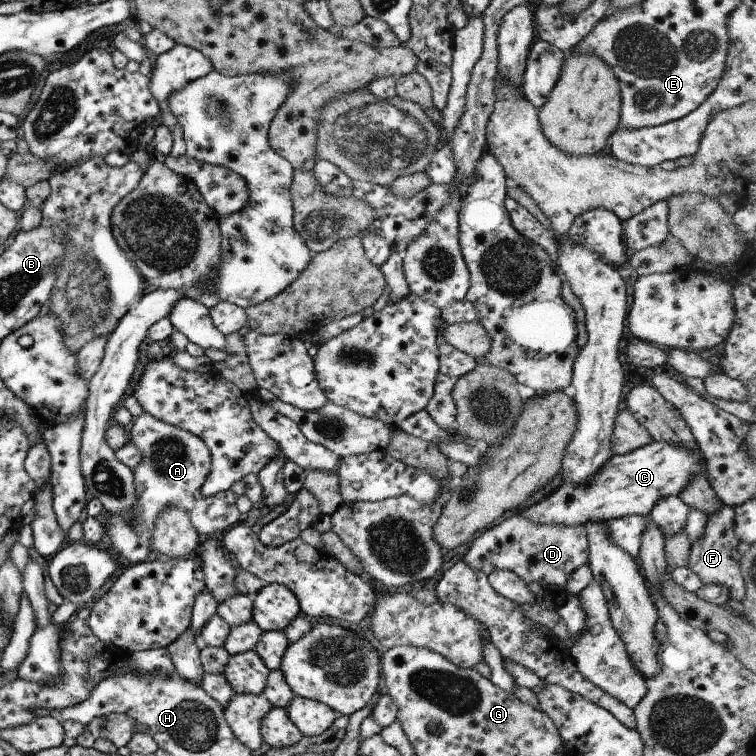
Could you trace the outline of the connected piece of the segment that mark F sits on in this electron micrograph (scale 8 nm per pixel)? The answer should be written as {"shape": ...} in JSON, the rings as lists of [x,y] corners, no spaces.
{"shape":[[[722,504],[717,515],[709,515],[707,518],[702,538],[690,546],[686,568],[699,578],[702,585],[724,585],[728,589],[729,598],[739,603],[744,598],[744,581],[738,566],[740,555],[736,552],[739,541],[734,534],[734,510]]]}

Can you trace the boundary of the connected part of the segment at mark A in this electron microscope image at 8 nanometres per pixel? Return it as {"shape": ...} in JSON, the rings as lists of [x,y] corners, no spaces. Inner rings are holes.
{"shape":[[[143,412],[132,420],[127,428],[128,441],[140,453],[141,461],[132,470],[135,503],[130,510],[134,519],[118,513],[104,514],[104,538],[106,549],[121,567],[135,565],[147,558],[151,551],[154,525],[159,514],[167,507],[182,509],[190,519],[192,528],[199,536],[211,536],[214,532],[225,532],[239,522],[240,513],[235,507],[235,494],[219,492],[205,497],[200,487],[210,472],[210,453],[205,444],[188,431],[156,420]]]}

